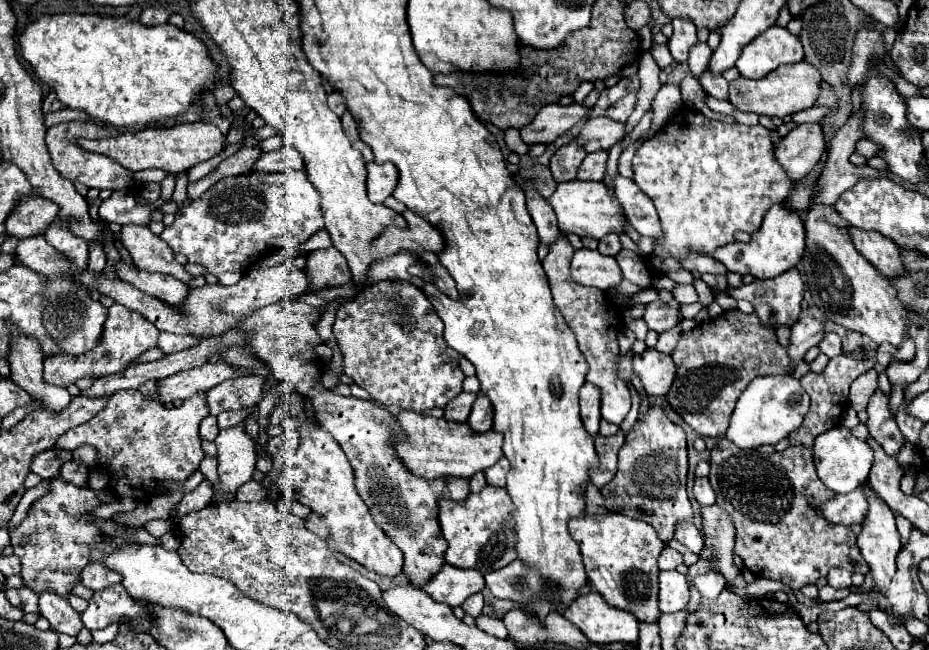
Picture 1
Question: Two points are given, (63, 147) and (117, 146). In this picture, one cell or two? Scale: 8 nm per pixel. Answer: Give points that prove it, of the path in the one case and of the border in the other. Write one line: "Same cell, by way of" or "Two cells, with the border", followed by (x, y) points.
Two cells, with the border (127, 132), (119, 132), (117, 135), (104, 138), (74, 139), (75, 144), (79, 145), (82, 149), (107, 155), (122, 165)

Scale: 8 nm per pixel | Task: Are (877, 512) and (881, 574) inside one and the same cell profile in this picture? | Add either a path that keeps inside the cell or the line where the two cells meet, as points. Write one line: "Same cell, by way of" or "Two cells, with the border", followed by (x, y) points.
Same cell, by way of (883, 548), (879, 572)

